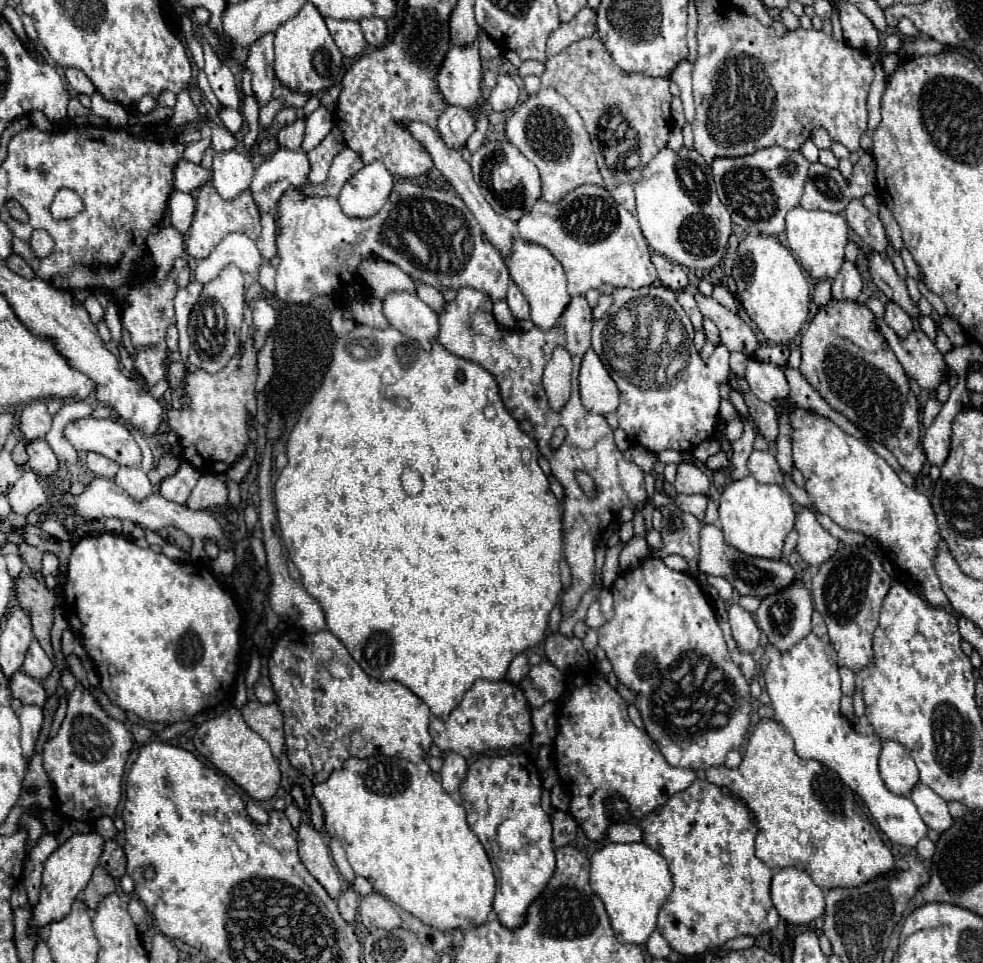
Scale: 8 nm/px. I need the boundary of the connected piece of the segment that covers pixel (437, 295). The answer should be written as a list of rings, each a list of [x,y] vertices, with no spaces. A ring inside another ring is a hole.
[[[416,282],[416,284],[418,284],[418,298],[424,300],[424,302],[426,302],[430,308],[434,308],[436,312],[442,312],[444,306],[446,306],[446,300],[444,300],[442,292],[436,290],[436,288],[432,288],[432,286],[420,284],[420,282]]]

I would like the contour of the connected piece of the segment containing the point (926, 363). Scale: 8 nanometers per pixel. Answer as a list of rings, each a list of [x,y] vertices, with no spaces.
[[[876,320],[876,326],[882,330],[886,342],[894,350],[906,374],[914,378],[920,388],[936,390],[946,380],[948,366],[944,362],[944,356],[922,330],[912,332],[908,338],[902,340],[884,320]]]

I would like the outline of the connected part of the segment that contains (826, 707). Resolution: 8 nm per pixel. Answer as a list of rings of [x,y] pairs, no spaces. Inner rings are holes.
[[[810,632],[790,652],[778,652],[772,644],[768,644],[762,654],[762,674],[776,714],[774,718],[792,736],[796,754],[800,758],[818,760],[836,770],[842,782],[864,798],[880,830],[892,842],[906,848],[916,848],[916,844],[926,838],[928,826],[922,822],[914,802],[908,796],[898,796],[884,786],[878,774],[878,756],[882,750],[880,736],[854,732],[850,722],[844,718],[840,710],[842,690],[838,662],[830,642]]]

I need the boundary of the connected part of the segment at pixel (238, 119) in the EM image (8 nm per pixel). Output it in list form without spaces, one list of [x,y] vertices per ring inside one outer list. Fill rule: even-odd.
[[[224,108],[222,112],[218,112],[218,116],[222,118],[224,126],[232,132],[232,134],[238,134],[242,130],[242,124],[244,124],[244,116],[240,114],[240,110],[230,110],[230,108]]]

